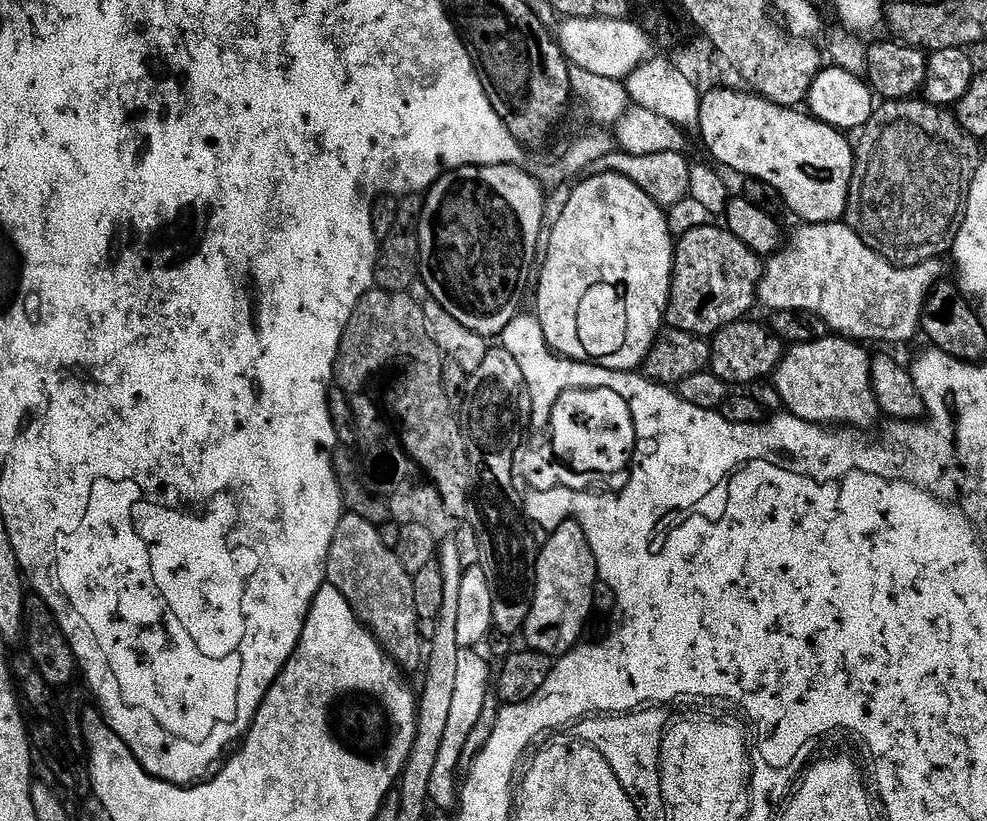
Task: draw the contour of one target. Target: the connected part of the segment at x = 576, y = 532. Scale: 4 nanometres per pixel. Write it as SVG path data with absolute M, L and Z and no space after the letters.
M564 520L547 541L546 554L535 560L536 593L530 614L522 629L523 642L529 649L553 658L571 652L581 643L584 623L592 612L598 573L592 547L580 524Z

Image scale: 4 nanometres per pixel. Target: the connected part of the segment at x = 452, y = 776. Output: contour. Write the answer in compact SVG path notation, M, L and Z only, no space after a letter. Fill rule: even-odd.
M461 648L458 654L458 666L455 669L455 689L450 705L450 718L446 722L446 734L442 734L442 747L438 749L438 762L434 766L434 775L430 777L430 793L444 792L456 780L456 771L460 768L460 759L484 716L484 707L488 704L488 687L494 684L494 668L488 665L486 657L476 648Z

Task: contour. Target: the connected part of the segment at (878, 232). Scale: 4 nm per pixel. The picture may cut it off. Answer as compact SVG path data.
M888 128L888 132L883 131L880 140L872 140L872 144L864 144L864 152L855 152L856 169L852 175L852 185L848 195L848 211L846 213L846 222L875 252L881 252L887 260L893 264L901 266L911 266L921 264L927 260L934 260L951 253L952 243L956 240L956 235L960 229L960 222L964 219L964 206L960 202L960 180L956 180L956 160L948 156L948 147L940 147L936 144L936 139L928 137L928 164L924 164L924 139L925 134L916 132L916 128Z

